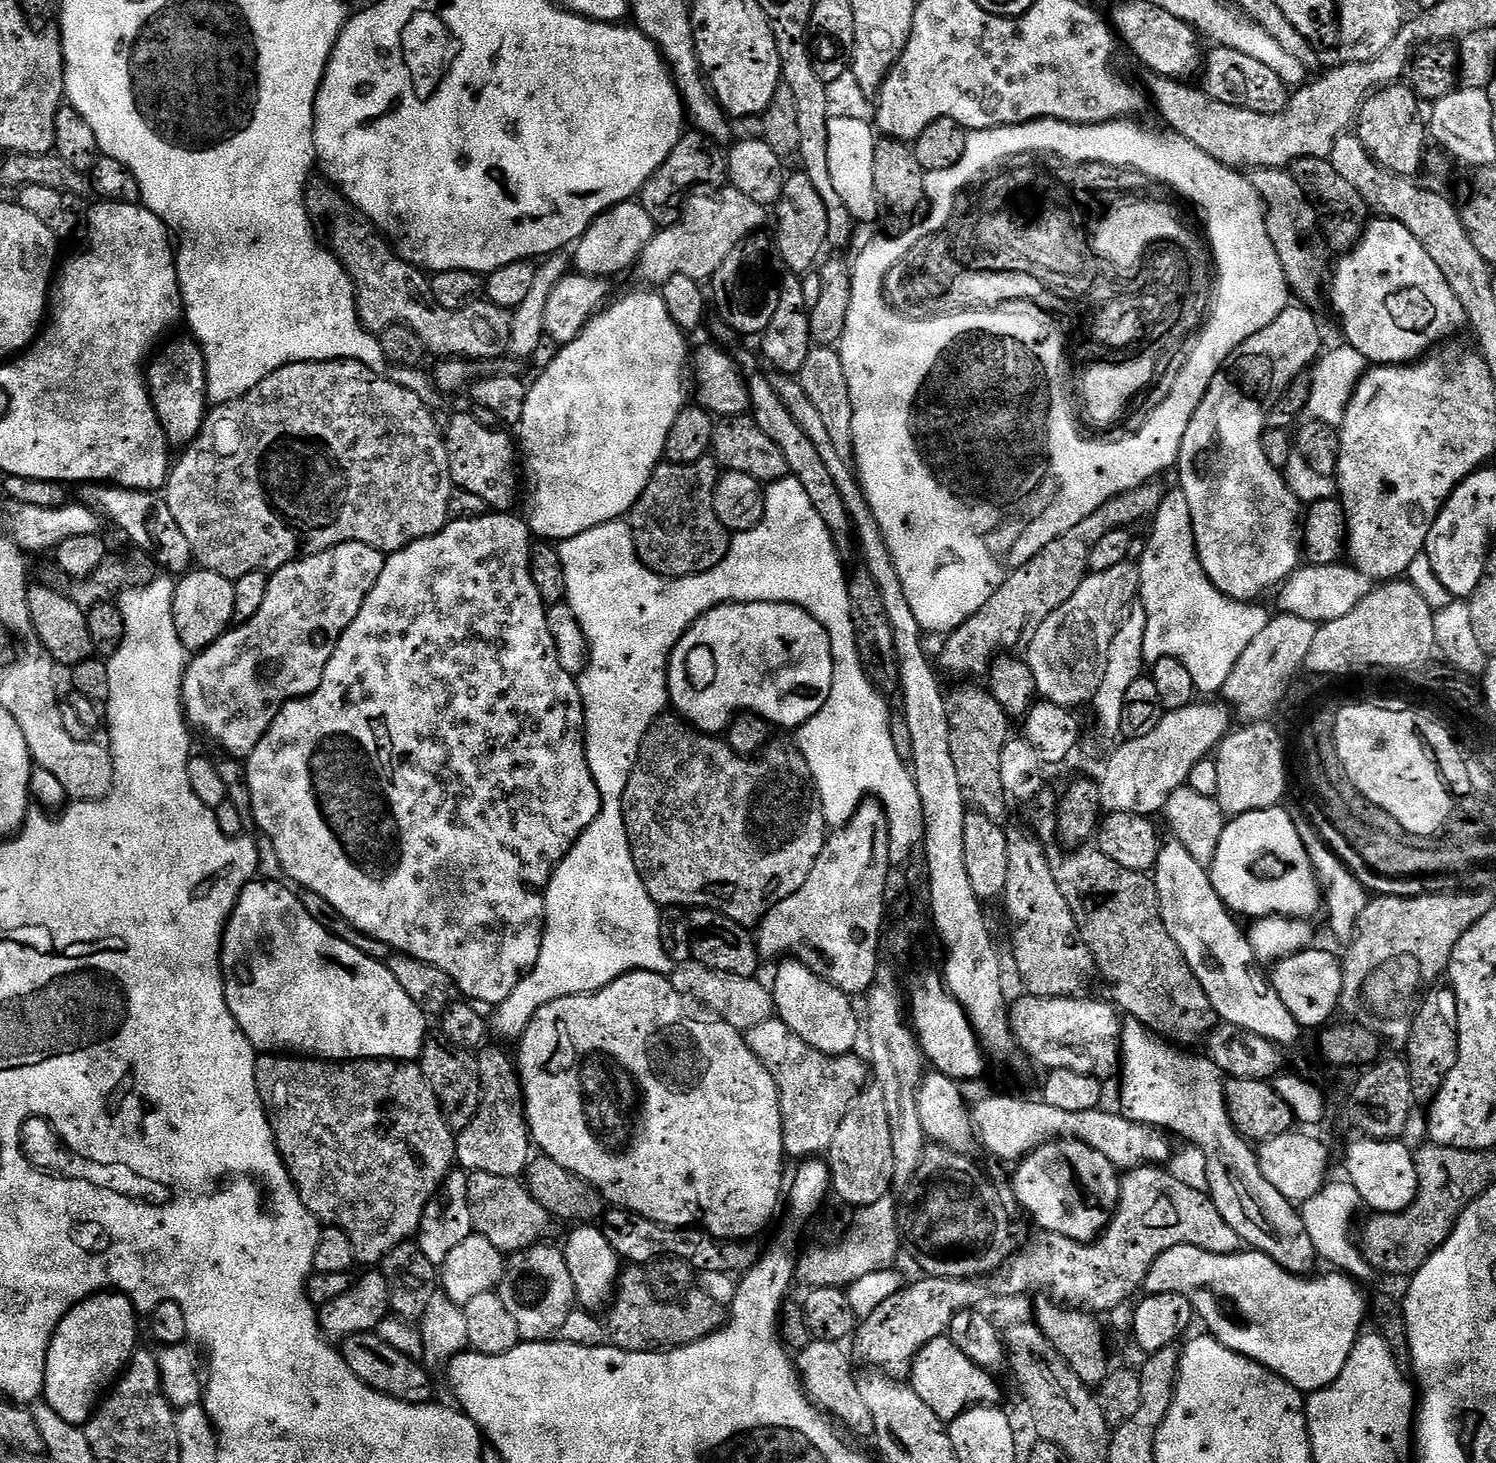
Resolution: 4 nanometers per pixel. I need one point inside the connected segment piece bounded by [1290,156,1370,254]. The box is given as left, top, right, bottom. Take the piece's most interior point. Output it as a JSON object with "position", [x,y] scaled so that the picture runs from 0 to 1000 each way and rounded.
{"position":[899,147]}

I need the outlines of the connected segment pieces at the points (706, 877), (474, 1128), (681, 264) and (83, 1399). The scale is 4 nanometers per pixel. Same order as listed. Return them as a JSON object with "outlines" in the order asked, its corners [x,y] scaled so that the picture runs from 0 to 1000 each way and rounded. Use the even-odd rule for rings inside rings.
{"outlines":[[[[443,488],[434,496],[432,504],[428,511],[428,519],[422,524],[420,537],[417,541],[417,563],[420,565],[420,575],[422,586],[425,590],[426,597],[434,611],[434,614],[440,619],[444,621],[476,621],[478,623],[485,625],[491,630],[498,633],[507,632],[511,625],[520,617],[528,614],[528,611],[533,610],[541,600],[541,595],[544,595],[544,589],[547,589],[547,584],[549,584],[554,571],[555,566],[551,559],[551,552],[545,541],[545,534],[543,532],[543,527],[539,518],[531,508],[521,504],[517,505],[511,512],[509,518],[501,518],[494,517],[486,507],[479,502],[468,500],[463,498],[459,492],[455,492],[454,489]]],[[[322,716],[318,722],[324,746],[321,758],[317,767],[305,776],[304,795],[313,801],[348,805],[357,787],[353,763],[350,761],[350,745],[348,743],[348,734],[343,722],[342,725],[336,717],[326,716]]],[[[485,127],[475,133],[465,133],[459,137],[460,146],[455,147],[451,153],[442,155],[430,170],[426,178],[428,189],[439,195],[443,195],[451,187],[459,187],[469,193],[475,192],[480,182],[485,179],[488,171],[501,160],[509,158],[511,140],[499,135],[493,129]]],[[[70,882],[57,887],[54,891],[46,895],[41,904],[39,904],[31,925],[31,942],[28,955],[29,959],[32,960],[36,967],[40,967],[43,972],[58,974],[68,955],[76,948],[76,944],[86,934],[86,930],[92,923],[91,902],[92,897],[87,887],[77,882]]]]}

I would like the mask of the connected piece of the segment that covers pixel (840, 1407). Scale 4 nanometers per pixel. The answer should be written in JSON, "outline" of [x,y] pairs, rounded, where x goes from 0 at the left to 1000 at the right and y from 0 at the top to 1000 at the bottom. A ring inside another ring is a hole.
{"outline":[[[543,915],[541,920],[539,920],[539,923],[531,925],[531,932],[532,940],[535,941],[541,957],[549,965],[553,967],[557,971],[562,971],[568,978],[573,979],[575,982],[585,982],[584,967],[582,967],[582,963],[579,962],[579,958],[574,950],[573,938],[572,937],[570,938],[571,930],[564,918]]]}

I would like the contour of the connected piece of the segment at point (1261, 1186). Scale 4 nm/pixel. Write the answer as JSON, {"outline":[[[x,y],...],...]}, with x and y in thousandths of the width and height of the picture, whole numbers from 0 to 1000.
{"outline":[[[756,696],[751,698],[749,704],[750,732],[747,735],[750,761],[758,768],[775,770],[803,786],[803,789],[806,789],[806,803],[809,807],[807,815],[811,824],[814,824],[814,830],[820,833],[830,848],[846,857],[861,870],[876,871],[881,864],[878,849],[866,822],[857,818],[846,807],[840,787],[821,763],[818,733],[807,721],[796,722],[786,716],[788,716],[785,713],[773,707],[763,699]]]}

